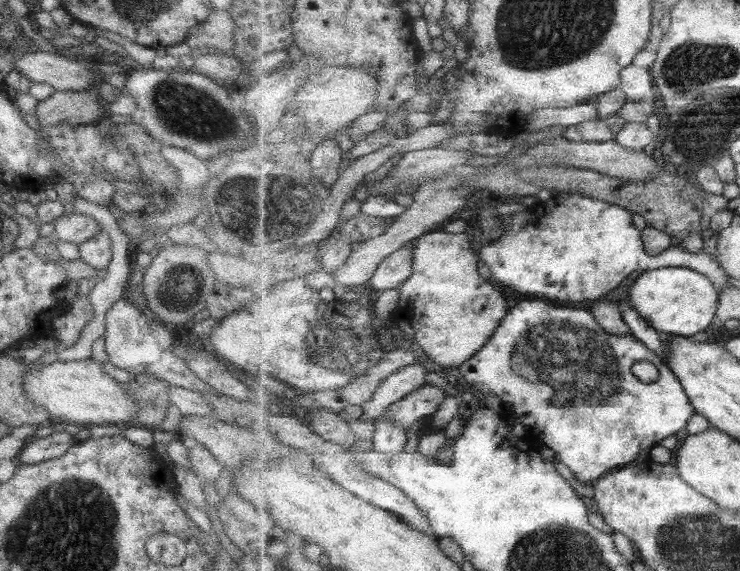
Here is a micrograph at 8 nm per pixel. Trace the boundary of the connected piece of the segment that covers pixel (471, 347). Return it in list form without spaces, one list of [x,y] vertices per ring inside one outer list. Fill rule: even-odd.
[[[433,231],[414,241],[415,244],[415,264],[414,274],[408,278],[408,282],[402,289],[400,306],[395,315],[397,324],[406,334],[406,338],[416,342],[429,356],[430,361],[446,368],[446,366],[456,366],[460,368],[468,363],[480,352],[493,338],[502,321],[512,308],[508,308],[508,302],[504,294],[496,288],[497,283],[488,282],[480,274],[481,255],[476,254],[474,242],[466,233],[448,233],[446,231]],[[476,298],[484,298],[484,302],[490,298],[488,304],[481,303],[478,312],[474,312],[472,304]]]

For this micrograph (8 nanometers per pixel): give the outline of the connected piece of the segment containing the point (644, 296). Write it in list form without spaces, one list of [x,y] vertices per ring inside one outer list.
[[[662,267],[645,271],[634,284],[630,299],[640,314],[663,334],[696,336],[719,321],[721,293],[714,280],[692,268]]]

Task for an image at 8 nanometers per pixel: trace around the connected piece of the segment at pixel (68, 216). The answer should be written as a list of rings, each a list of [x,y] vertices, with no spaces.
[[[65,212],[62,216],[58,216],[53,222],[53,235],[60,243],[72,243],[74,245],[86,242],[88,238],[92,238],[101,226],[94,217]]]

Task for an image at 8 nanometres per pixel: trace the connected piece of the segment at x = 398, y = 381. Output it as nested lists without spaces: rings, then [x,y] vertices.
[[[414,364],[390,375],[380,385],[374,398],[363,405],[362,420],[378,420],[378,417],[389,412],[392,404],[406,398],[420,387],[426,386],[428,384],[428,372],[430,370],[425,365]]]

